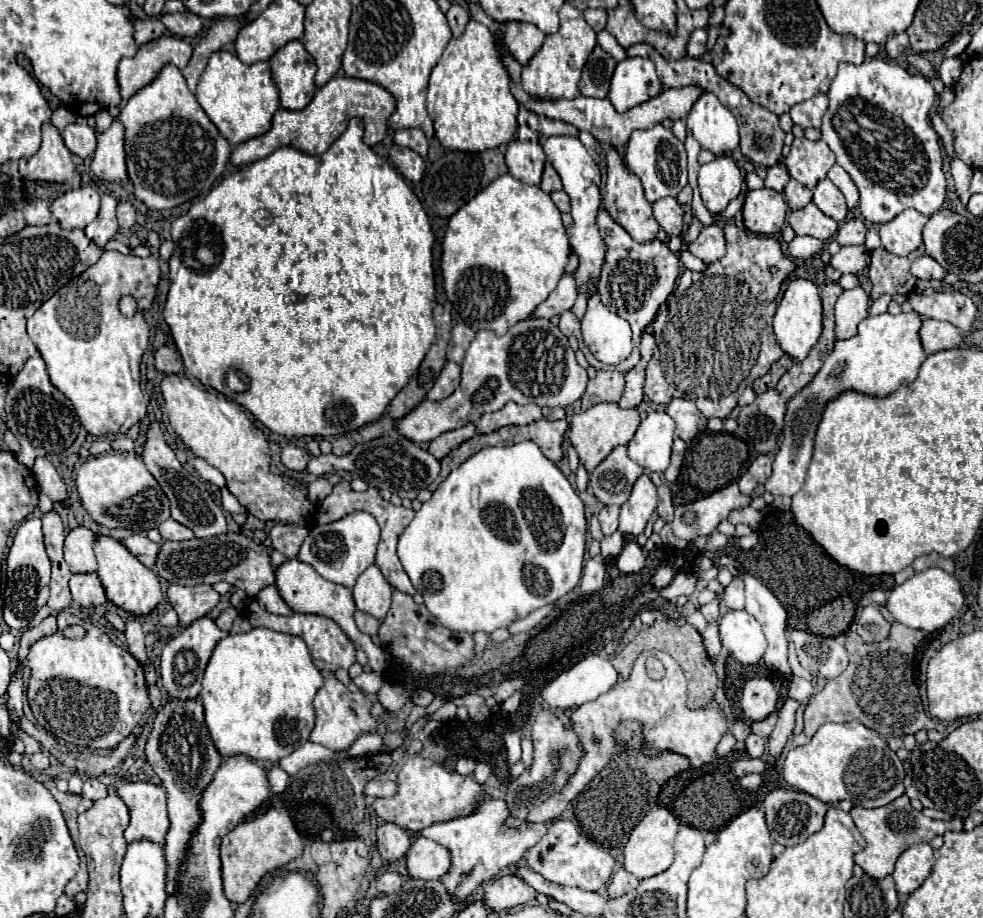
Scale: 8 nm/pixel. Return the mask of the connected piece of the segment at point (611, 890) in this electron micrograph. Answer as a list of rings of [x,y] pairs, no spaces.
[[[619,869],[611,877],[611,881],[607,885],[607,893],[609,893],[609,897],[621,897],[621,895],[633,891],[637,885],[639,885],[639,879],[635,875],[631,875],[625,869]]]

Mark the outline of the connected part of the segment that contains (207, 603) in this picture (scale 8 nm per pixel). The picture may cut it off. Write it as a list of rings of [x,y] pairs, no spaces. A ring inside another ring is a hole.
[[[169,585],[167,597],[179,615],[179,625],[189,625],[207,615],[219,603],[221,595],[211,585]]]

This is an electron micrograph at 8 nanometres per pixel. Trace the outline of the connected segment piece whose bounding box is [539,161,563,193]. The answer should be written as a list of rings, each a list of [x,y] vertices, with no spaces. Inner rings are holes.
[[[547,161],[545,163],[545,171],[543,171],[543,179],[541,179],[541,185],[539,185],[545,193],[551,193],[551,191],[559,191],[563,185],[561,185],[561,179],[557,175],[557,171],[553,169],[553,165]]]

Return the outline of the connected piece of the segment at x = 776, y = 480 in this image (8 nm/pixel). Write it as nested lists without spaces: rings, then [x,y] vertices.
[[[915,311],[901,315],[881,313],[863,319],[851,339],[835,341],[833,351],[827,355],[815,379],[811,379],[807,387],[803,387],[787,401],[783,441],[775,451],[773,475],[765,481],[767,491],[771,491],[773,495],[795,495],[801,489],[813,455],[815,431],[821,423],[823,409],[831,399],[837,399],[843,391],[859,391],[863,395],[887,397],[895,393],[901,385],[917,379],[919,367],[927,357],[919,341],[919,327],[921,317]]]

